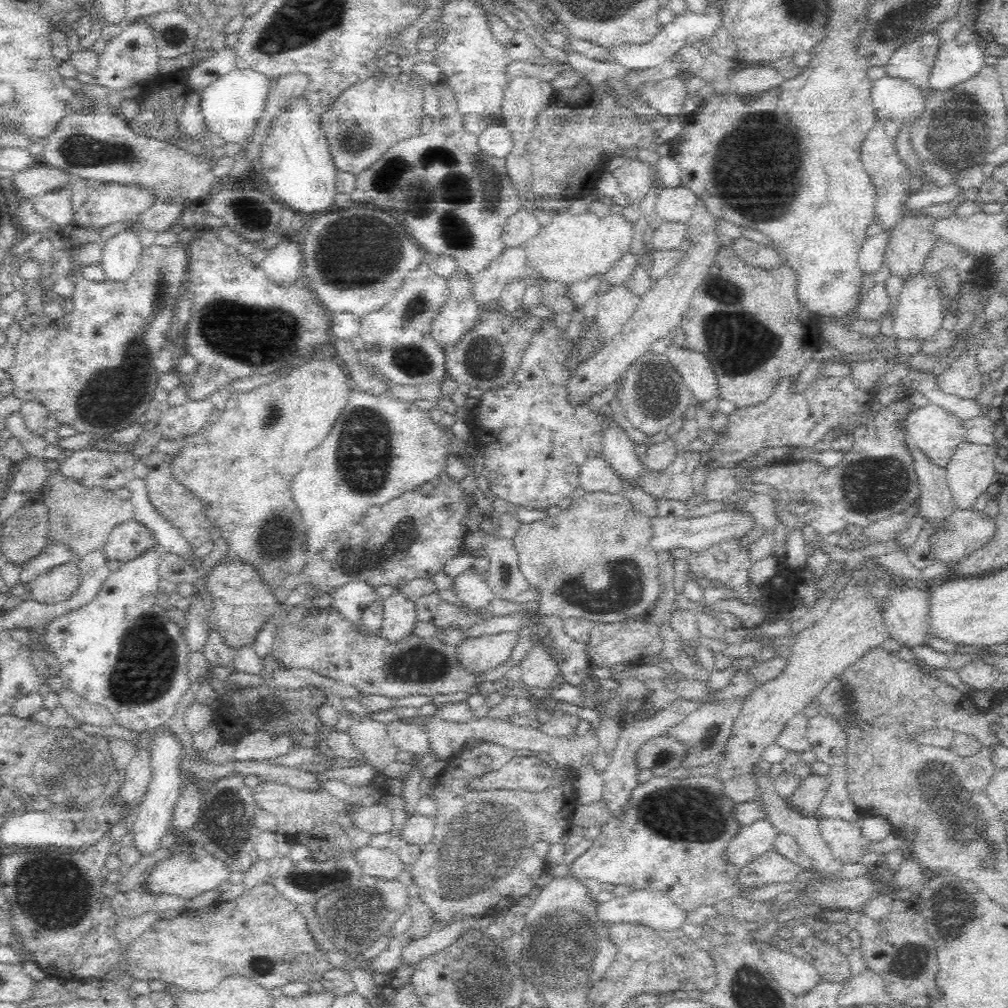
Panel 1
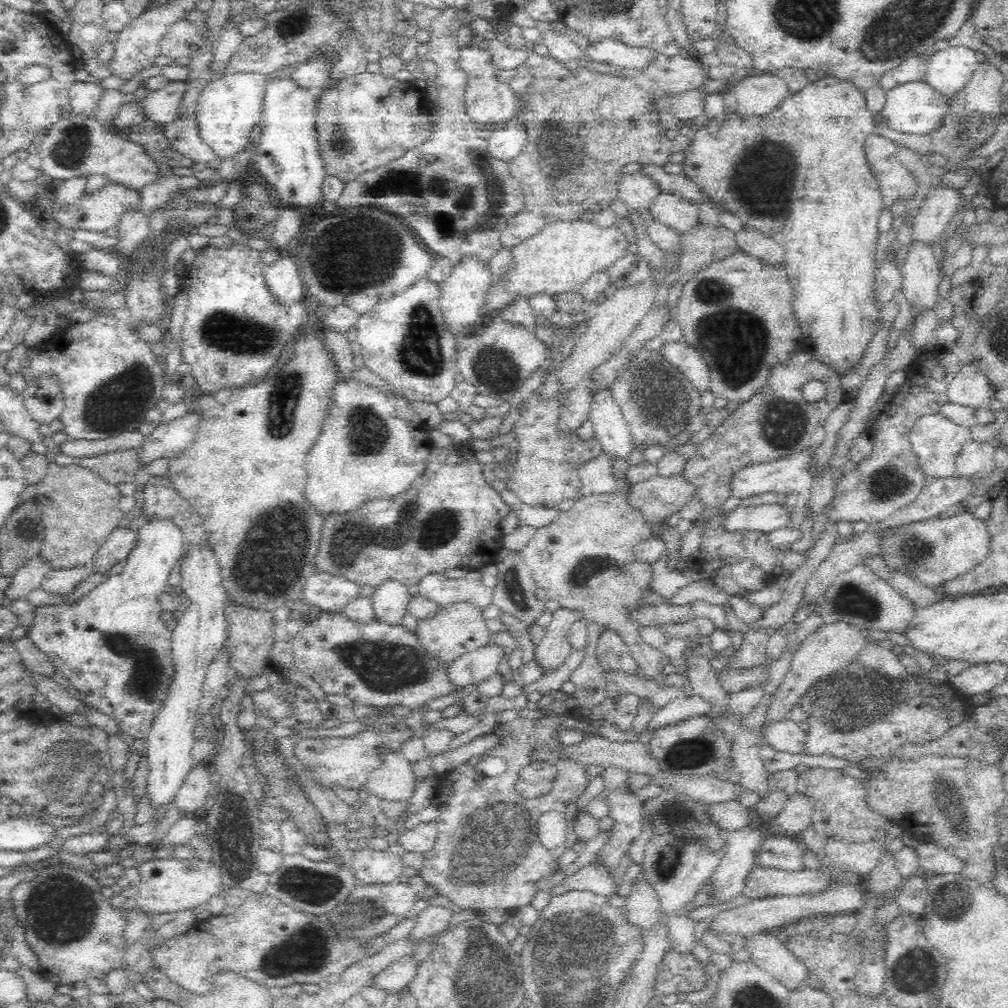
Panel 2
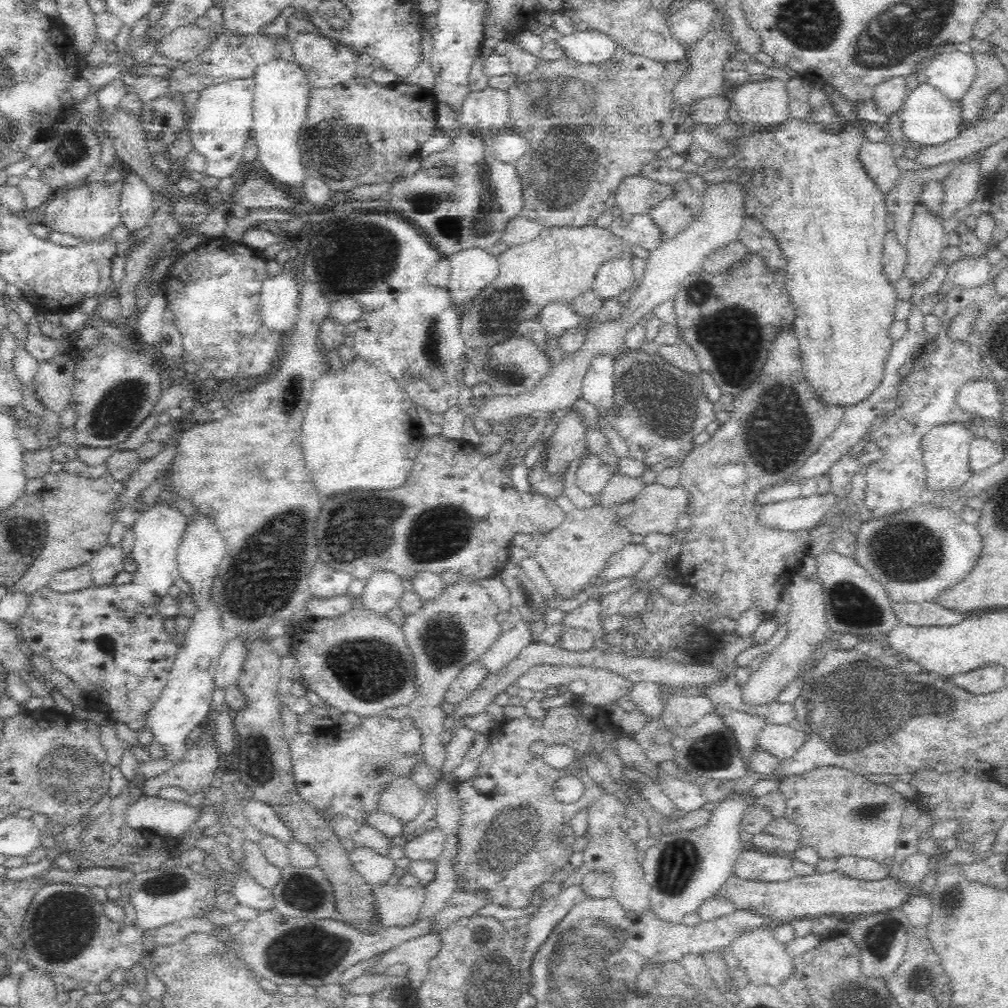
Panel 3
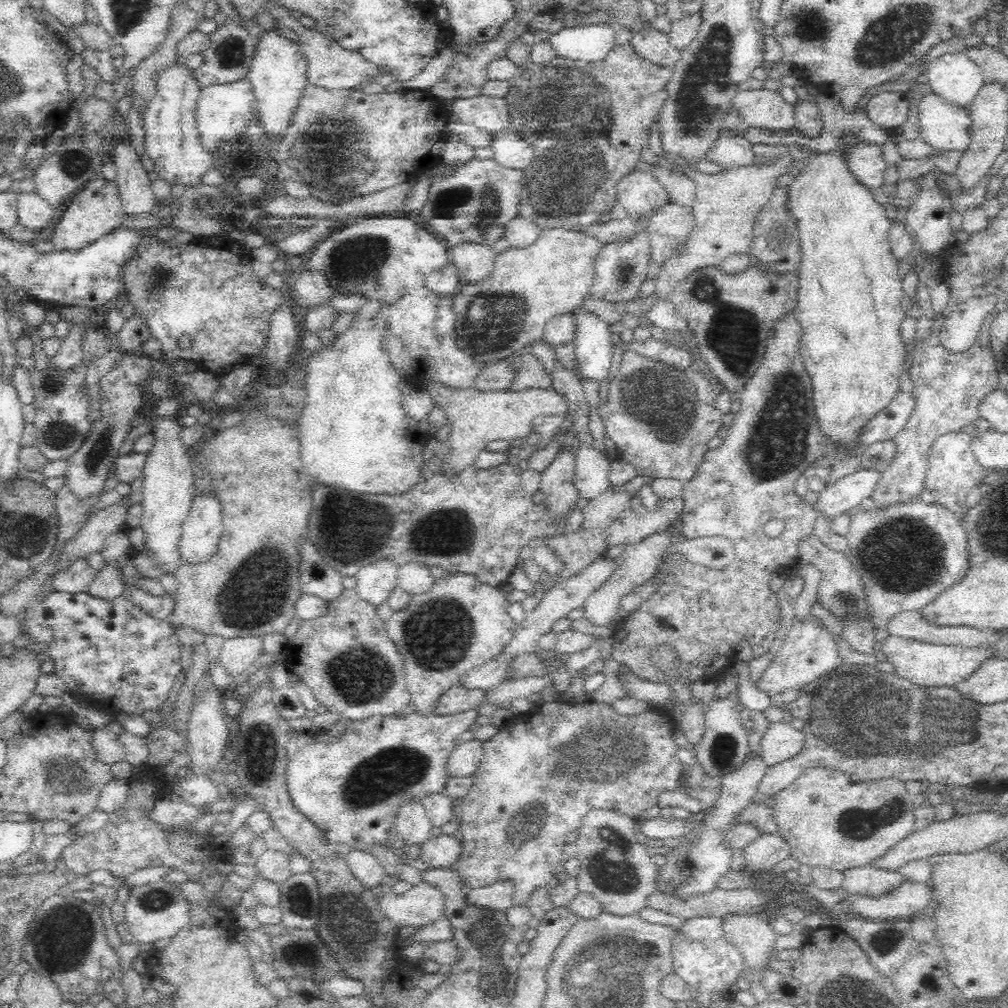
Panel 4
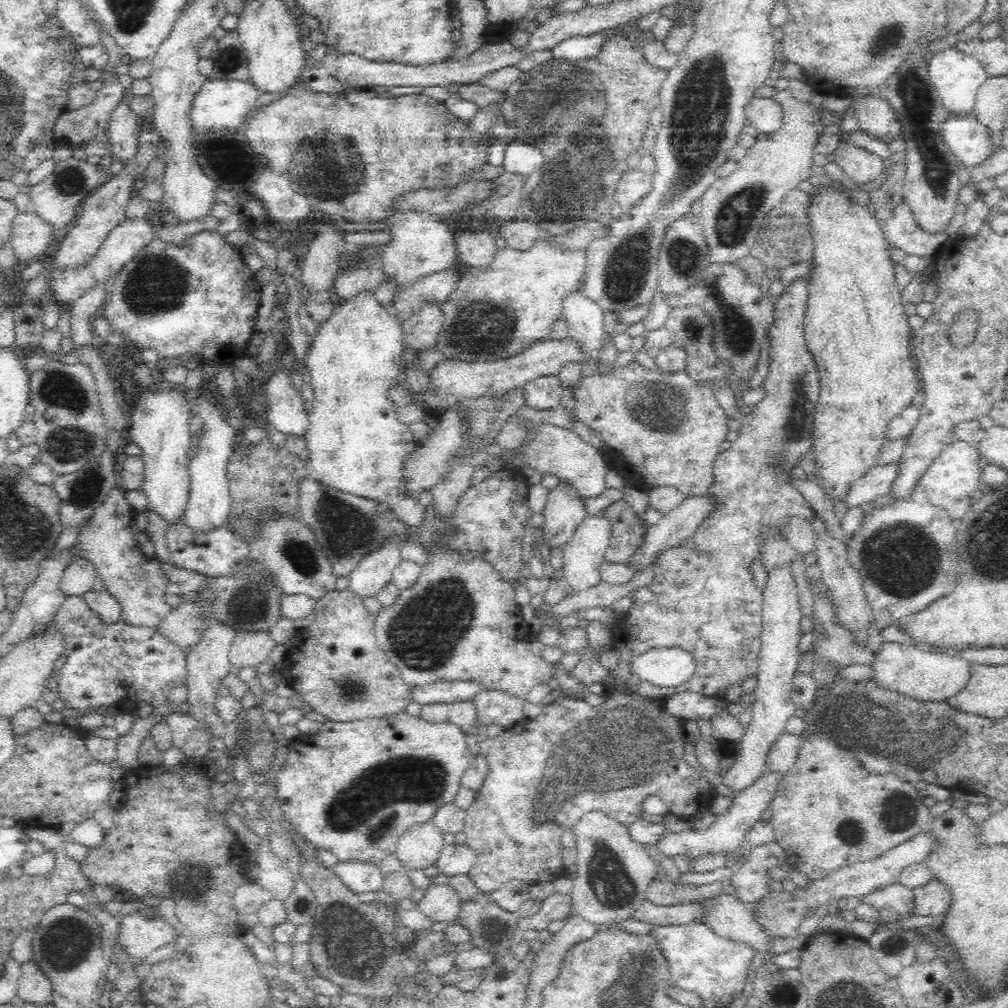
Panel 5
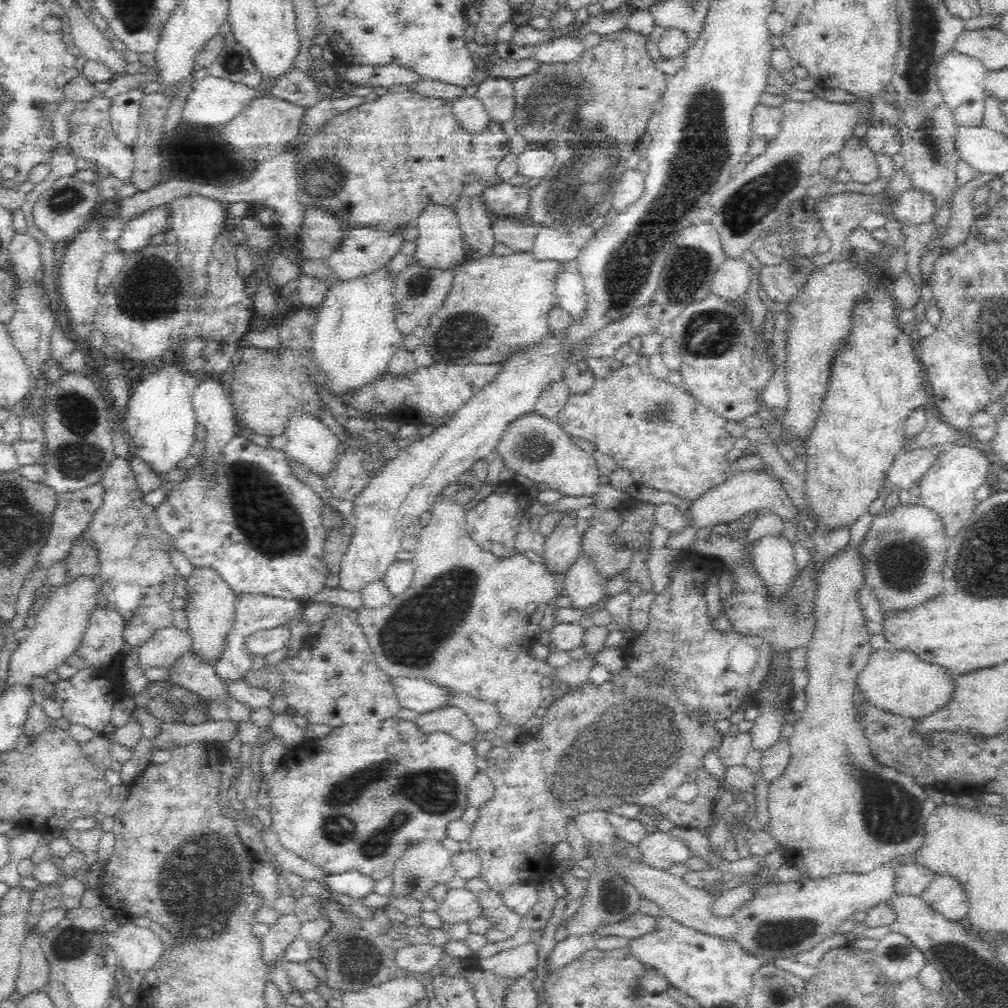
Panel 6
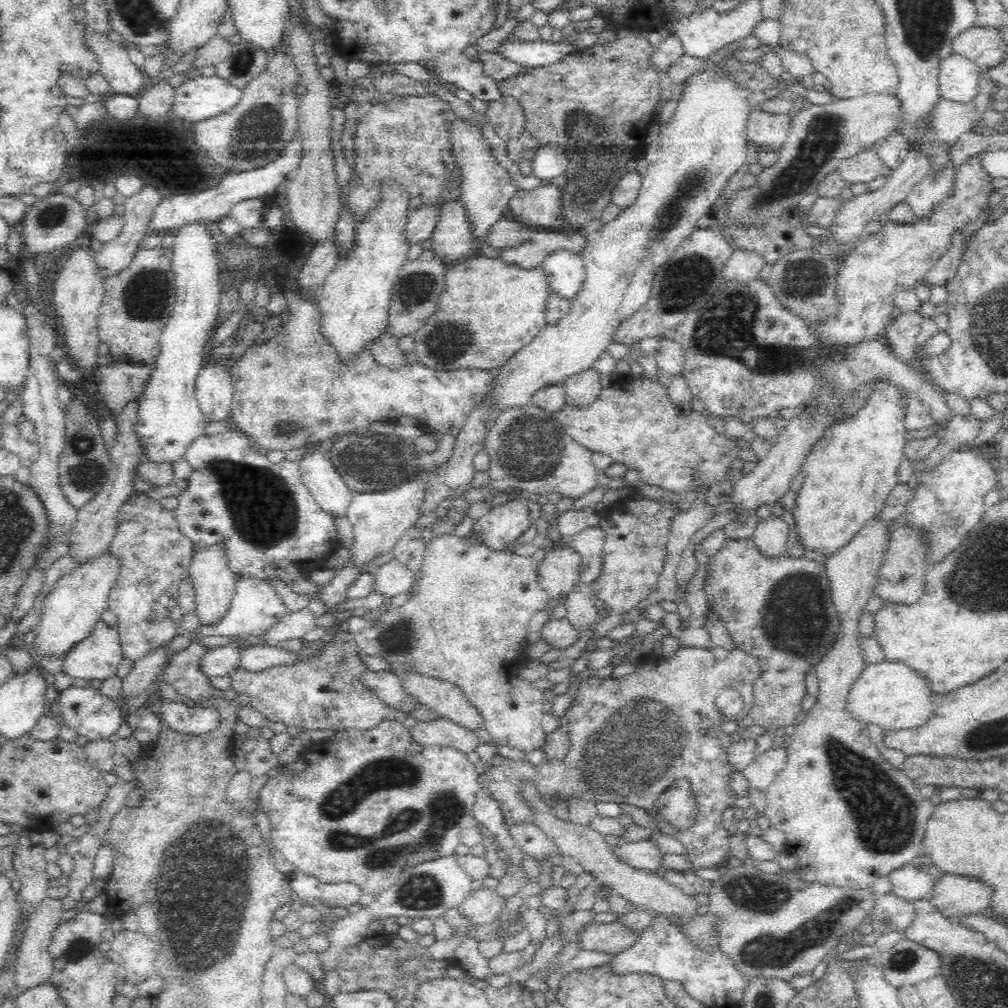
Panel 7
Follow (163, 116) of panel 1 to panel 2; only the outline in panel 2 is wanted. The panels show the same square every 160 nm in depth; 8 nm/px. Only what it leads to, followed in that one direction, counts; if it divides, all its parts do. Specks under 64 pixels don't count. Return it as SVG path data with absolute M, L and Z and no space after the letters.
M144 117L140 122L129 124L125 133L132 141L146 145L157 160L170 161L171 168L191 168L194 162L177 152L164 135L164 125Z

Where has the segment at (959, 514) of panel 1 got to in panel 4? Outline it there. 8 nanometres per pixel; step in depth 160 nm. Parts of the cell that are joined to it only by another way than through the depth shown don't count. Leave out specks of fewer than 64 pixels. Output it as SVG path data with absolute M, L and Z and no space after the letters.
M917 499L902 505L877 509L873 512L860 512L853 515L848 538L850 551L847 560L863 580L868 595L868 605L874 617L874 632L878 645L887 638L887 624L892 616L907 610L922 610L934 599L960 582L969 570L968 532L964 522L944 506L937 503L924 503Z

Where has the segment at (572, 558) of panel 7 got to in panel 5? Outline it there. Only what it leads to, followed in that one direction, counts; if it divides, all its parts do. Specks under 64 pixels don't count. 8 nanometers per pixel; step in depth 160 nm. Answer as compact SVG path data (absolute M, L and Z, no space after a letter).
M559 480L550 490L542 513L544 539L549 547L562 550L570 542L586 516L584 501L568 481Z

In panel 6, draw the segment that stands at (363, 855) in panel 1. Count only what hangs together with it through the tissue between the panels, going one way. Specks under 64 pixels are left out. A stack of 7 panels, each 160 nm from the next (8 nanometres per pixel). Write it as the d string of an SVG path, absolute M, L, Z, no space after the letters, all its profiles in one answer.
M344 871L342 874L326 874L322 879L326 888L345 894L350 897L351 902L357 902L359 898L364 898L374 892L374 879L370 875L362 874L362 871Z

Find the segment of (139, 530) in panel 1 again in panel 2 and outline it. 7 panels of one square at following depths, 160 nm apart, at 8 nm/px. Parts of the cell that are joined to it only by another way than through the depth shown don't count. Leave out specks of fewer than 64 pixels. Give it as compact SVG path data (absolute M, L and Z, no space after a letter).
M116 528L105 544L98 549L90 568L98 573L109 573L119 564L125 562L132 549L136 547L138 532L134 528Z

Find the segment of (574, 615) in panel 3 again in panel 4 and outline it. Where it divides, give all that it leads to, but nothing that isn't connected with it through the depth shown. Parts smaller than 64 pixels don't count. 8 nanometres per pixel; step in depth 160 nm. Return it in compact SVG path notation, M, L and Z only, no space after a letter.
M677 530L654 534L641 542L629 545L625 548L624 563L622 567L614 572L614 575L606 581L600 588L597 588L583 604L583 617L587 618L593 625L604 626L608 623L620 621L620 602L623 596L634 590L642 582L652 578L662 564L662 557L670 546L673 546L672 539L675 538Z

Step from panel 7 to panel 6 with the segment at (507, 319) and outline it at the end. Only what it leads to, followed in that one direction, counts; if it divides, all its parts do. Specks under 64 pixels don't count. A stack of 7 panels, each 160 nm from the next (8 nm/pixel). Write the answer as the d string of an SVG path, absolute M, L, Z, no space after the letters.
M534 251L468 257L453 269L453 283L444 304L421 331L433 362L504 363L512 354L542 344L551 334L549 312L557 306L556 282L566 267L558 260L538 259Z

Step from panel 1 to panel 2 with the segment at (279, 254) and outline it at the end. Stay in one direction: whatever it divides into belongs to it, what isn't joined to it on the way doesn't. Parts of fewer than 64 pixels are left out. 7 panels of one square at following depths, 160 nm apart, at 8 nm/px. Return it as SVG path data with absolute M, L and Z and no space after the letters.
M281 251L280 258L270 263L264 274L268 289L278 294L278 301L284 305L307 297L296 260L296 253Z

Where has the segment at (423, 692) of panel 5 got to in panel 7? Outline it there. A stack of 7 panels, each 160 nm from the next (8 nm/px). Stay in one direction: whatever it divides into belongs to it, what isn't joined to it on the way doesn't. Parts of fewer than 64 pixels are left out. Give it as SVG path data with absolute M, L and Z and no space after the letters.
M391 671L366 672L362 674L362 681L378 694L389 707L398 713L407 714L414 708L420 708L420 699L406 691L402 677Z

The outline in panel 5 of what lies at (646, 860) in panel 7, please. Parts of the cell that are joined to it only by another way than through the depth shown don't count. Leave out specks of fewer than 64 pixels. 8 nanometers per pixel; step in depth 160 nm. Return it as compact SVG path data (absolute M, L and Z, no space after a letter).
M766 771L760 778L754 781L752 786L748 786L742 793L738 793L736 798L731 802L730 810L722 816L718 816L713 824L706 830L695 830L693 828L684 829L677 833L664 834L658 842L655 843L655 847L658 852L666 857L674 857L678 854L686 854L692 858L702 856L712 851L728 851L734 852L738 846L745 840L745 830L751 827L757 820L760 820L760 816L764 814L764 810L768 809L774 794L778 791L780 782L784 780L786 773L776 771Z

